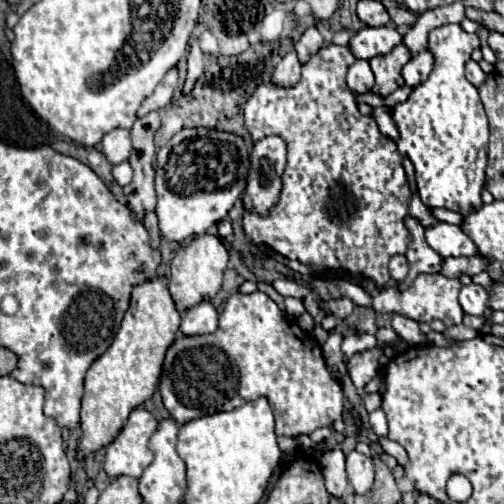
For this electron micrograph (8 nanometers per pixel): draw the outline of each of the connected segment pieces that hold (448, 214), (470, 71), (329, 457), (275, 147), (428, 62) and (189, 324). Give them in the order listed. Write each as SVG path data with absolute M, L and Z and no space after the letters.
M433 210L433 214L435 214L441 222L447 222L447 224L457 224L457 226L463 224L463 216L461 216L459 212L451 212L451 210Z
M467 62L467 66L465 66L465 78L475 86L475 88L479 88L485 80L487 80L487 74L479 68L479 64L477 62Z
M327 450L321 458L321 468L325 476L325 488L331 496L341 498L347 490L347 474L345 474L345 456L341 450Z
M267 136L255 142L251 152L249 182L243 196L245 208L267 214L279 198L281 174L285 168L287 146L279 136Z
M423 50L421 54L413 56L413 58L405 64L405 70L403 70L403 74L405 74L405 84L411 86L411 88L423 84L423 82L429 78L433 66L435 66L435 58L433 58L433 54L431 54L429 50Z
M201 302L193 306L193 310L185 310L181 318L181 334L185 336L195 336L195 334L211 334L217 330L217 320L219 314L211 302Z

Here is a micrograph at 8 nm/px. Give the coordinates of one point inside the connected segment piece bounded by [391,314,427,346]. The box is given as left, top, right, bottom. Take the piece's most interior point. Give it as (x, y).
(407, 329)

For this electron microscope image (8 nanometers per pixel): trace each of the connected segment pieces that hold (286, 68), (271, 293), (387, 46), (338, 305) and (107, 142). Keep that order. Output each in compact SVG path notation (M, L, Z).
M289 52L275 68L271 80L277 82L277 84L283 84L283 86L293 86L301 76L301 62L297 58L297 52Z
M261 282L261 284L259 284L259 290L261 290L261 292L265 292L265 294L267 294L267 296L269 296L269 298L271 298L271 300L273 300L273 302L275 302L283 312L285 312L285 302L283 302L285 298L283 298L283 296L281 296L281 294L271 286L271 284Z
M379 26L379 28L361 28L349 42L355 58L371 60L375 56L389 54L395 46L403 42L403 36L395 26Z
M341 296L341 298L337 298L337 300L321 302L321 306L327 308L331 314L335 314L335 316L339 316L339 318L347 318L347 316L353 312L353 308L355 308L353 300L351 300L351 298L345 298L345 296Z
M115 128L103 136L103 154L111 164L121 164L129 158L131 152L131 134L125 128Z

